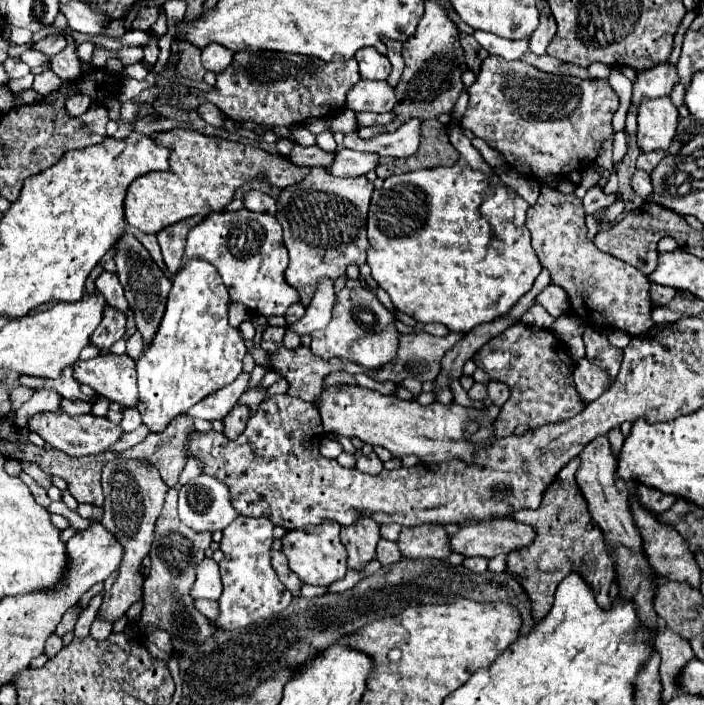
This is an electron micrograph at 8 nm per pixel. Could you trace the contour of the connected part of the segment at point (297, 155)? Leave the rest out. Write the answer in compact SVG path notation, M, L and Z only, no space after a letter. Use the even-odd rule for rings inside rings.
M295 145L291 149L291 153L287 155L289 161L293 161L293 165L303 165L303 167L321 167L321 165L327 165L333 157L331 153L325 153L321 151L317 145L313 147L303 147L303 145Z

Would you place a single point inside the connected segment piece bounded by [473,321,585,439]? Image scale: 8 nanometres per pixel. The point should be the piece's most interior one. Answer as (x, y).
(542, 390)

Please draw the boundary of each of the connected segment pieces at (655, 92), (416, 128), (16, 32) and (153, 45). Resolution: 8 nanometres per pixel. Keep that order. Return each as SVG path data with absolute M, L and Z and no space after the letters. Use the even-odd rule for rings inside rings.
M657 65L649 71L641 71L633 83L633 103L641 103L643 97L663 97L671 95L673 85L679 81L679 75L673 65Z
M411 119L403 123L395 133L381 133L371 139L361 139L357 133L349 133L343 139L343 147L361 153L375 153L379 157L409 157L417 151L421 137L421 121Z
M11 27L10 41L15 45L22 45L31 41L33 33L29 30Z
M149 35L151 37L151 43L147 47L143 47L145 51L145 59L143 59L143 65L155 65L157 61L157 55L159 55L159 47L157 47L157 37L155 35Z

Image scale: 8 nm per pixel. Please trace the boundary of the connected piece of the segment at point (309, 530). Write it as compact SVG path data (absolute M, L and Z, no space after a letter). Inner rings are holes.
M325 521L321 525L303 527L289 531L283 541L283 553L289 559L289 567L299 575L303 583L309 585L331 585L347 573L347 551L339 539L341 525L335 521Z

